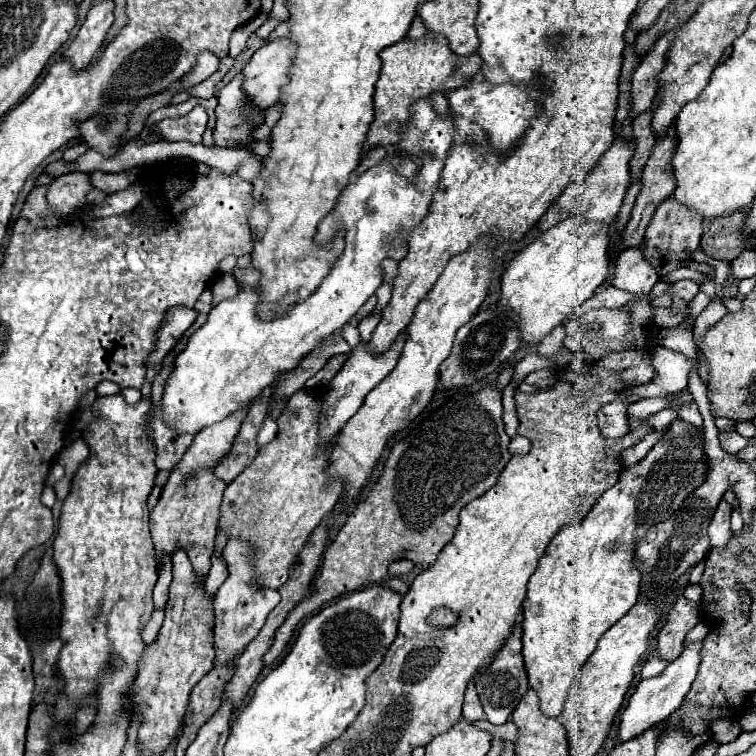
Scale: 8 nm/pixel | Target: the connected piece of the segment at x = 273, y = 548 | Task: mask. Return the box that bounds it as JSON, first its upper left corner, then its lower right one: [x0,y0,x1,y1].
[220,388,342,588]

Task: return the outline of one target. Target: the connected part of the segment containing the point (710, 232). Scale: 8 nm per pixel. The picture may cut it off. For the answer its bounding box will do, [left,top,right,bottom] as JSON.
[700,206,750,262]

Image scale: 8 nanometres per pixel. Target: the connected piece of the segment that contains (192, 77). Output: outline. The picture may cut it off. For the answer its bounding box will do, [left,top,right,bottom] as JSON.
[180,52,220,88]

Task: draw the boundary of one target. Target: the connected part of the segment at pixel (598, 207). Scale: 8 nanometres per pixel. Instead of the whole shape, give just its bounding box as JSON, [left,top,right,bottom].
[540,136,634,230]

